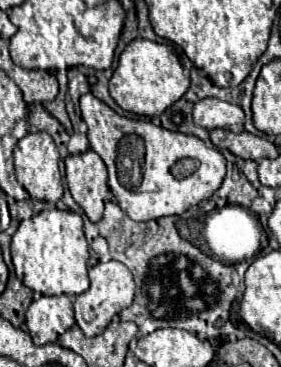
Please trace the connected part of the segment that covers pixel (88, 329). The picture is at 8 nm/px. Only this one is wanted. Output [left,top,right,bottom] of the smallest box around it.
[75,261,135,337]

